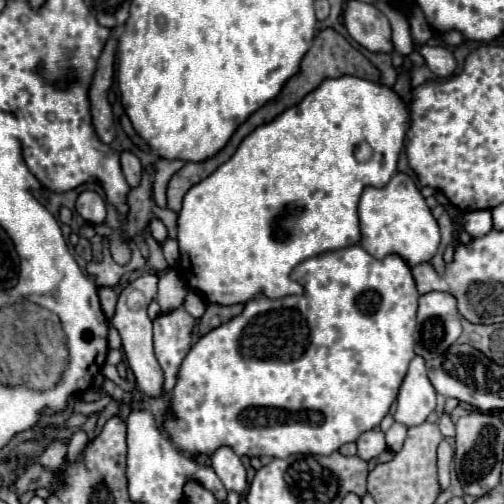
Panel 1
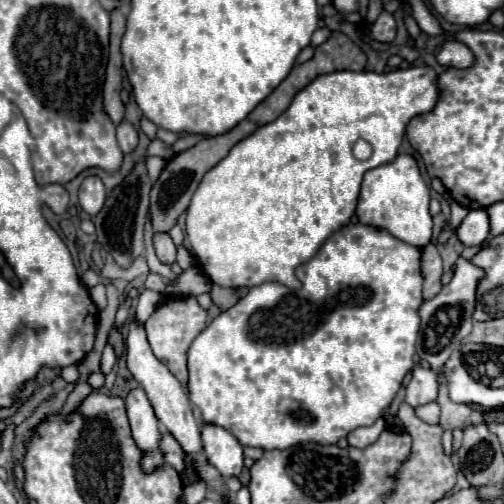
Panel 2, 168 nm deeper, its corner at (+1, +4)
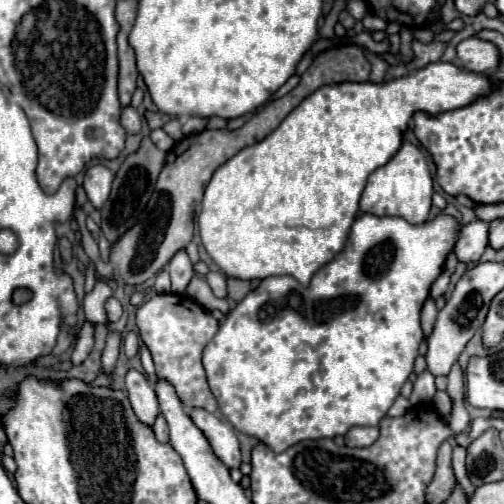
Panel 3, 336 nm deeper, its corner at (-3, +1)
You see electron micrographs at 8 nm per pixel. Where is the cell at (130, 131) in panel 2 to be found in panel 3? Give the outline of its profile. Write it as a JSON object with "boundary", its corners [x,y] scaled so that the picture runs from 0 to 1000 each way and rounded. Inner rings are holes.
{"boundary":[[[258,208],[242,216],[242,252],[250,256],[254,268],[278,264],[278,228],[274,228],[270,216],[258,212]]]}

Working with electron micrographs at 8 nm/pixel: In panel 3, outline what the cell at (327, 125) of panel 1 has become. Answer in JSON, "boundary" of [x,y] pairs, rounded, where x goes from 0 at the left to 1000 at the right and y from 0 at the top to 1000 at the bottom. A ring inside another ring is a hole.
{"boundary":[[[877,121],[762,165],[687,161],[627,177],[556,244],[552,256],[520,280],[484,292],[425,339],[409,367],[393,427],[397,474],[409,502],[448,550],[500,558],[540,546],[579,546],[607,569],[623,538],[679,498],[694,446],[706,435],[710,399],[730,347],[790,304],[817,228],[825,220],[869,228],[921,212],[964,185],[972,185],[972,157],[964,149],[929,145],[901,125]]]}

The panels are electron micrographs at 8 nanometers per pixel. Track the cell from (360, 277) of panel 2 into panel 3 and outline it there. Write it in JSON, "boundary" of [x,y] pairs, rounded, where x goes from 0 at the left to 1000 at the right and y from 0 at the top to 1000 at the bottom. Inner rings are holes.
{"boundary":[[[714,427],[702,446],[694,450],[690,474],[683,494],[643,530],[635,530],[611,573],[599,569],[579,546],[552,546],[552,550],[528,550],[504,577],[496,577],[437,641],[433,661],[425,673],[405,688],[401,700],[401,724],[409,736],[409,752],[417,764],[417,776],[425,792],[433,796],[433,812],[440,827],[468,847],[468,855],[488,859],[516,879],[532,883],[540,895],[560,899],[563,891],[595,879],[595,875],[623,875],[623,871],[643,871],[655,867],[663,871],[667,863],[687,863],[694,847],[702,843],[750,843],[754,831],[766,823],[774,804],[786,796],[794,784],[798,764],[810,756],[821,712],[829,708],[833,681],[841,677],[841,661],[833,649],[833,613],[841,597],[853,585],[853,565],[861,554],[873,546],[877,526],[885,518],[885,506],[897,498],[905,474],[913,462],[913,446],[889,431],[889,427],[869,427],[857,438],[845,438],[841,446],[813,446],[798,431],[746,431],[746,427]]]}

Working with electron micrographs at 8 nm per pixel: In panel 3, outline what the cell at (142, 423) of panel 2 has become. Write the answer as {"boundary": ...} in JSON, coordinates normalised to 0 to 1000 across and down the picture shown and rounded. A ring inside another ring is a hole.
{"boundary":[[[254,736],[254,744],[250,744],[250,776],[254,776],[254,792],[262,800],[262,812],[266,812],[270,827],[286,843],[302,847],[310,827],[317,823],[317,812],[313,812],[310,780],[306,780],[302,764],[294,760],[294,752],[274,736]]]}

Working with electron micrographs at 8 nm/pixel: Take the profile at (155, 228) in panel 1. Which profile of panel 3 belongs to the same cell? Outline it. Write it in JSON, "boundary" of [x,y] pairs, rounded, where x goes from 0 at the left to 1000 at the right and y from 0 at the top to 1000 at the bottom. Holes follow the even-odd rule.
{"boundary":[[[365,494],[353,498],[353,502],[337,514],[337,522],[329,526],[329,538],[333,538],[337,550],[341,550],[341,577],[345,577],[349,585],[365,581],[365,569],[373,565],[373,558],[377,558],[381,546],[385,546],[381,518],[373,514],[373,502],[369,502]]]}

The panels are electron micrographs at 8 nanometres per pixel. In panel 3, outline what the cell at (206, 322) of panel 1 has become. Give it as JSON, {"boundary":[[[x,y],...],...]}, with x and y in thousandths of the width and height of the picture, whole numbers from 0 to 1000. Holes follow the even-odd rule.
{"boundary":[[[452,554],[452,593],[460,597],[480,597],[496,577],[500,577],[500,558],[480,558],[480,554]]]}

